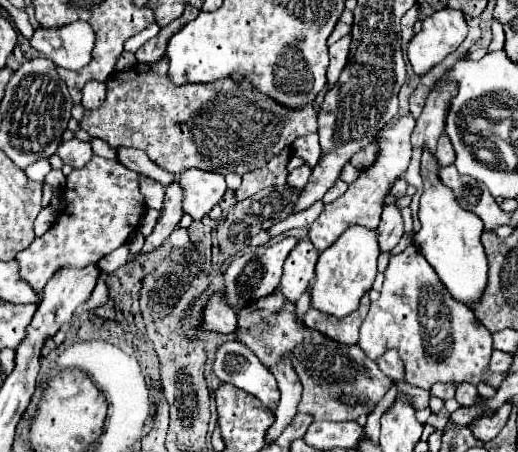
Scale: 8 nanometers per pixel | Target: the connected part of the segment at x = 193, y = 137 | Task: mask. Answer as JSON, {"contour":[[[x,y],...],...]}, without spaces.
{"contour":[[[162,58],[154,64],[134,64],[128,70],[114,72],[106,80],[106,100],[98,108],[86,110],[78,124],[92,138],[100,138],[112,148],[144,150],[154,164],[172,174],[186,172],[188,168],[200,168],[224,176],[228,172],[244,174],[262,168],[278,154],[278,126],[316,126],[316,110],[312,104],[292,110],[262,94],[258,88],[236,82],[230,76],[210,84],[178,86],[168,78],[168,60]]]}

